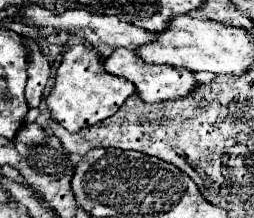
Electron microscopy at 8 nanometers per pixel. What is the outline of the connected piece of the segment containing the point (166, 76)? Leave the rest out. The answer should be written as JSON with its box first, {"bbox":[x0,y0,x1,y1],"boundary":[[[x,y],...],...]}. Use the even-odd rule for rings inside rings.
{"bbox":[104,48,198,102],"boundary":[[[118,48],[114,50],[114,54],[110,58],[104,60],[104,70],[114,74],[114,76],[122,76],[126,80],[130,80],[136,86],[136,92],[140,94],[140,98],[144,102],[162,102],[162,100],[176,100],[176,98],[184,98],[188,96],[192,90],[196,90],[198,82],[194,80],[194,74],[190,70],[176,70],[172,66],[156,66],[156,64],[146,64],[136,50],[132,48]]]}

